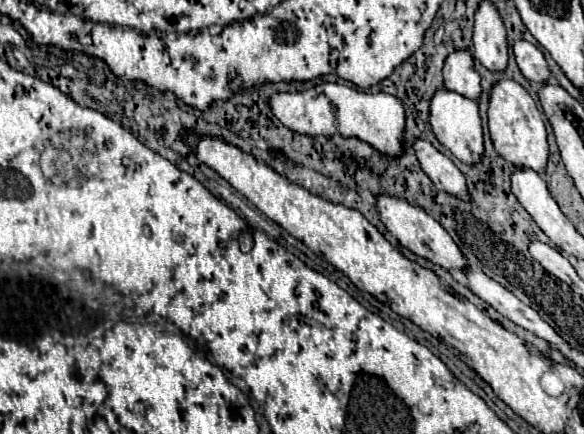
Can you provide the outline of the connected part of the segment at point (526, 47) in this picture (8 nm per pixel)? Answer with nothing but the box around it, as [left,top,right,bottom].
[512,38,550,84]

